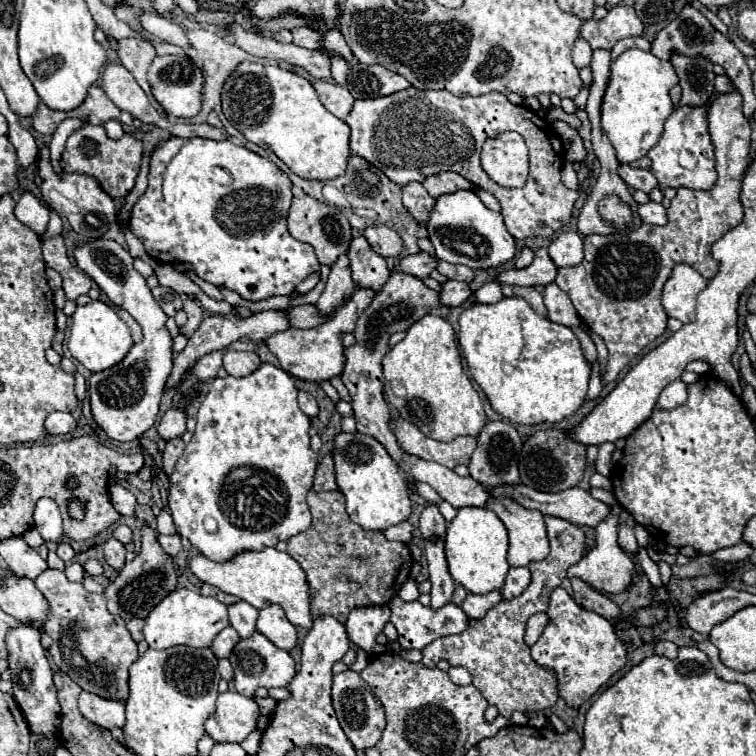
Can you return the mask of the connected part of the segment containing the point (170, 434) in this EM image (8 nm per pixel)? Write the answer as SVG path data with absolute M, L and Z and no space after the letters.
M174 407L162 415L158 425L158 435L162 439L168 441L180 437L184 431L186 431L186 411L182 407Z

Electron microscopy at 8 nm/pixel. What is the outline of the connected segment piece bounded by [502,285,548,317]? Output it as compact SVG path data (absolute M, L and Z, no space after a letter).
M504 285L502 289L504 289L504 297L522 297L524 301L530 303L530 307L538 315L542 315L542 317L548 315L548 309L546 309L546 305L542 301L542 295L540 295L540 291L536 287L512 287L512 285Z

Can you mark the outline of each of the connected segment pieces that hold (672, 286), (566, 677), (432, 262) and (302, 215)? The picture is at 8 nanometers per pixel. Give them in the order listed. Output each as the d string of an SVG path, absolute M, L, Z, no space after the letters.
M678 263L668 277L662 291L662 307L668 317L676 317L688 323L696 315L696 297L708 285L708 281L690 265Z
M562 587L550 593L548 615L550 623L546 625L544 635L532 645L532 657L538 665L556 669L560 697L564 697L570 707L580 707L604 683L608 683L618 669L622 669L626 663L626 645L618 641L608 619L594 611L580 609Z
M428 253L418 255L406 255L396 263L398 273L408 273L418 279L424 279L430 275L430 271L436 267L436 257L430 257Z
M304 195L300 199L298 197L292 199L292 207L288 211L288 231L294 239L310 243L316 251L318 261L324 265L334 265L338 255L346 253L348 245L352 241L352 227L348 223L348 219L342 215L342 211L334 205L322 203L308 195Z

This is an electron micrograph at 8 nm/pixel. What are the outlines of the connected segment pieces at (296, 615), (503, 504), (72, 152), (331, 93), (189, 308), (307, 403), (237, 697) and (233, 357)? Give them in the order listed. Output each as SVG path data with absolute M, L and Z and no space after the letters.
M266 547L262 551L242 551L236 557L232 557L230 561L224 561L224 563L210 561L204 555L194 555L190 559L190 569L202 583L214 585L220 591L230 593L230 595L250 603L256 609L278 603L286 611L286 617L292 625L298 625L298 627L304 627L304 629L312 627L310 595L308 595L306 575L300 569L300 565L288 553L280 553L274 547Z
M512 499L488 501L486 509L492 509L508 529L510 567L526 567L532 561L542 561L548 557L546 523L540 511L528 511Z
M84 125L68 137L60 165L66 173L82 173L94 177L112 199L120 199L132 191L136 175L140 171L140 161L142 141L132 133L124 133L120 139L110 139L102 125Z
M314 81L314 89L322 101L322 105L336 115L338 119L346 119L348 113L352 111L352 95L348 93L346 87L336 85L336 83L328 83L328 81Z
M182 295L182 301L184 301L184 311L186 311L186 315L188 315L188 323L180 329L184 335L188 335L188 337L192 337L192 333L198 329L198 325L202 323L202 319L204 319L204 313L202 313L202 307L194 301L194 299L190 299L188 295Z
M300 391L298 393L298 403L300 403L300 409L308 415L308 417L314 417L318 413L318 405L316 405L316 399L306 393L306 391Z
M220 693L218 701L216 701L216 713L212 715L216 725L210 725L210 717L204 723L206 733L216 741L216 743L242 743L254 729L256 729L256 721L260 717L258 713L258 705L254 699L244 697L240 693Z
M228 349L224 353L224 369L228 371L228 375L232 377L244 377L254 373L260 367L260 357L256 353L250 351L234 351Z

